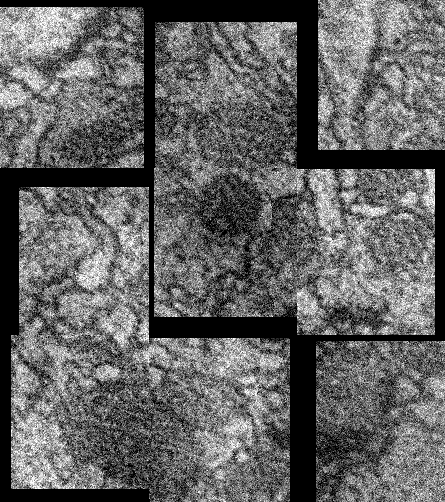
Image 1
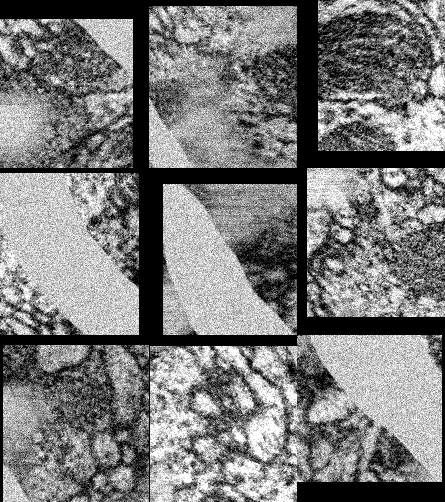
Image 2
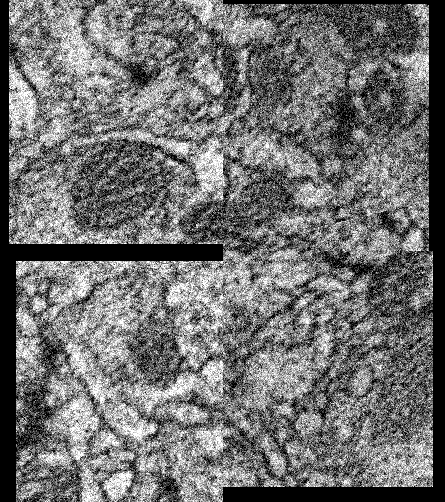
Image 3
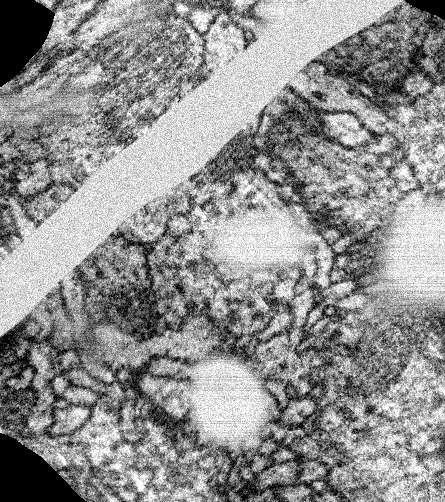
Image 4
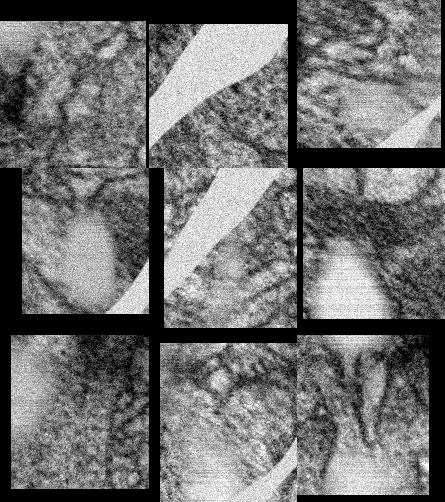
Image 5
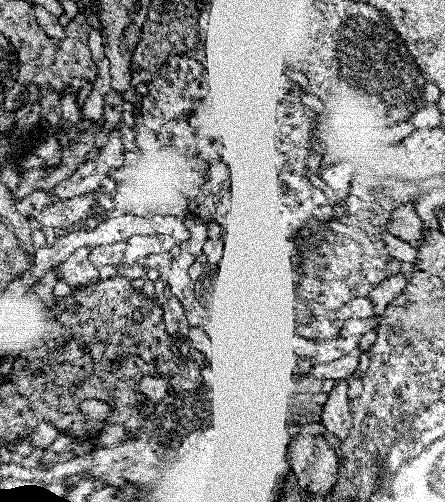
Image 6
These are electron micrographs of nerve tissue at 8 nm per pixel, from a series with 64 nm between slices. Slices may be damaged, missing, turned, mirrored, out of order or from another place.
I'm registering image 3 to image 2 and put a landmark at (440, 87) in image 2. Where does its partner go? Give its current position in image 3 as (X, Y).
(179, 146)

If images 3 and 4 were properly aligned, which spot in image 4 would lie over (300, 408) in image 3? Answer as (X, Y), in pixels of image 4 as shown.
(291, 389)

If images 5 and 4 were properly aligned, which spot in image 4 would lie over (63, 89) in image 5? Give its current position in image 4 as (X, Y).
(370, 124)

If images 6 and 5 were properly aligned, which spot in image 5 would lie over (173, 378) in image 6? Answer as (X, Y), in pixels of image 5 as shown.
(421, 258)

